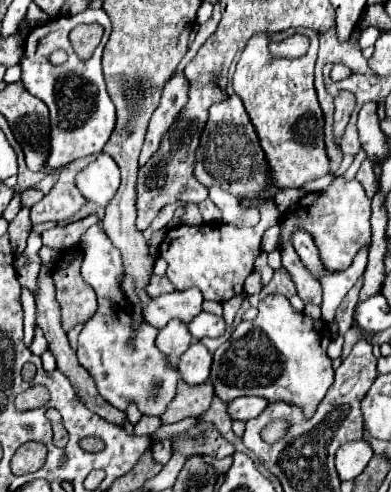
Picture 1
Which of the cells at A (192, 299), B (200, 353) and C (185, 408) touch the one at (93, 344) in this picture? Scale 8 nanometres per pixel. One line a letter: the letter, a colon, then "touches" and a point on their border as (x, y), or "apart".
A: touches (150, 324)
B: touches (178, 369)
C: touches (172, 400)

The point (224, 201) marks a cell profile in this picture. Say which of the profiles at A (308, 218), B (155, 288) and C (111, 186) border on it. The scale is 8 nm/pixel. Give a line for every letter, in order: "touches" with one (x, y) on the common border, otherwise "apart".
A: apart
B: apart
C: apart

